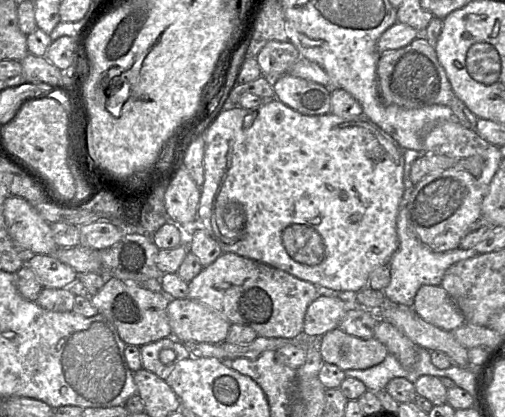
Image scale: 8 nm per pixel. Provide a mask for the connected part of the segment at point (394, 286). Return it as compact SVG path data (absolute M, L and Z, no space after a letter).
M404 197L397 216L399 246L389 261L390 282L382 292L388 299L395 303L413 307L416 293L421 286L440 286L444 273L451 265L458 261L471 258L477 255L477 253L473 248L466 250L457 248L447 252L433 251L430 247L422 243L412 231L410 220L408 219L408 210L403 204L403 201Z

